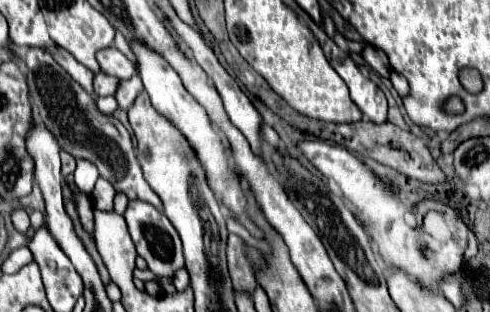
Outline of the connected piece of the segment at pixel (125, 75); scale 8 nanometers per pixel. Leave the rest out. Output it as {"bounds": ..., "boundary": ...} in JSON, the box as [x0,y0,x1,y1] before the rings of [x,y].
{"bounds":[97,46,135,80],"boundary":[[[109,46],[101,52],[97,52],[97,62],[101,66],[101,72],[115,76],[119,80],[129,80],[135,74],[135,66],[115,46]]]}

